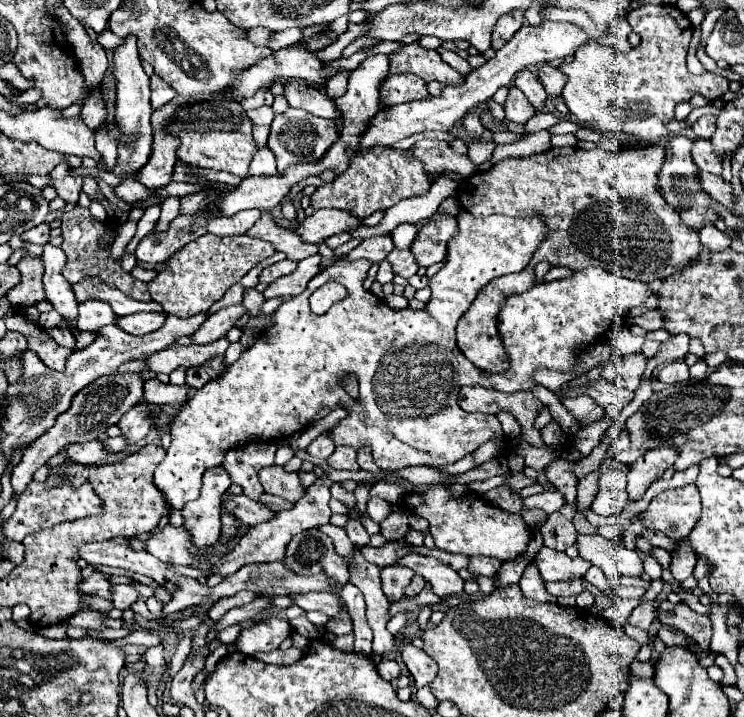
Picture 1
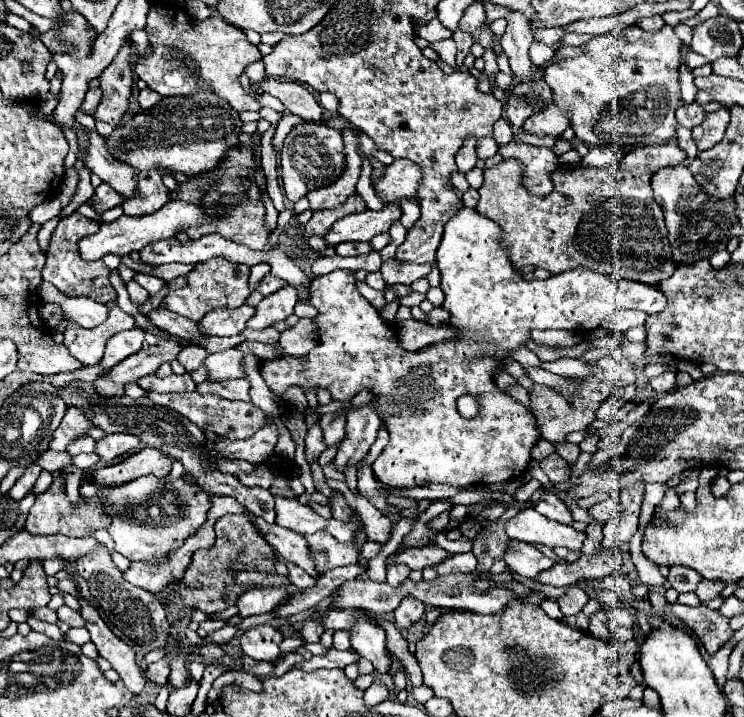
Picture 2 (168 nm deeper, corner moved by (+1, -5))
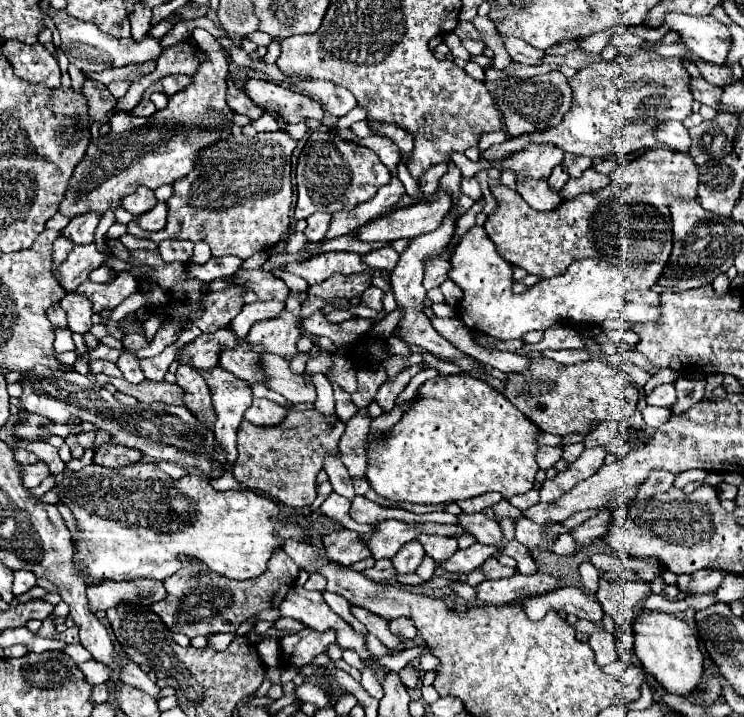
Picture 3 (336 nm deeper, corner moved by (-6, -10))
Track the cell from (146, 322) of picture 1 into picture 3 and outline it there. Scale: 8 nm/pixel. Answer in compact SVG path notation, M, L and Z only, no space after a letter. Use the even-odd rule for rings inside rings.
M123 348L121 356L117 360L117 368L121 370L123 378L129 380L129 382L133 382L133 384L139 384L139 382L145 380L143 372L139 368L139 358L135 356L135 350L131 350L131 348Z

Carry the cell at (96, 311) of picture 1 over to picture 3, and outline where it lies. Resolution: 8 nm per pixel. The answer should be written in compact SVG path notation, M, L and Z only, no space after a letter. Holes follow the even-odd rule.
M65 294L65 298L61 298L59 306L67 312L67 324L71 332L77 334L85 334L91 330L93 322L91 322L91 302L81 296L81 294Z

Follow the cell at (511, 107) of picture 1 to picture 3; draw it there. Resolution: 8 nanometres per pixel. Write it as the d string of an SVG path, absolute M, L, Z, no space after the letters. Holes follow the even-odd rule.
M551 70L533 78L507 76L493 84L493 94L503 114L503 124L511 136L533 134L557 126L571 106L571 88L565 82L565 74L559 70Z

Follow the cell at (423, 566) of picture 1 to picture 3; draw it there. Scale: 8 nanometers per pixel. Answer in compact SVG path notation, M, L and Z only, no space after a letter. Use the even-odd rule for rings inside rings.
M489 558L485 562L485 566L479 566L477 568L479 572L485 574L487 580L497 580L497 578L507 578L507 576L513 576L515 574L515 568L507 568L507 566L501 566L495 558Z

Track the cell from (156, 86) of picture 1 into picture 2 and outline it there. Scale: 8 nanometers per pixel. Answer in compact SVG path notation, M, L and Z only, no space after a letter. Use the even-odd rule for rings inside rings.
M142 89L140 91L140 95L138 95L138 105L142 107L142 109L150 109L150 107L154 107L158 101L160 101L162 97L158 95L158 93L154 93L152 89Z

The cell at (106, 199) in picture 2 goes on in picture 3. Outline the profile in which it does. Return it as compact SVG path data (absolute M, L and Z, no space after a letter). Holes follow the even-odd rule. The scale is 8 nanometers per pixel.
M79 214L79 218L73 218L65 226L63 234L71 238L75 244L89 244L95 238L95 228L99 220L101 218L97 218L97 214Z

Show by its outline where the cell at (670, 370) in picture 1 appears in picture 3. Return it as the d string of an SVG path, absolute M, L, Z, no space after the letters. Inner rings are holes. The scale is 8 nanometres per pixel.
M661 384L645 400L647 400L647 404L653 404L653 406L669 406L669 404L675 404L675 400L677 400L675 386L673 384Z

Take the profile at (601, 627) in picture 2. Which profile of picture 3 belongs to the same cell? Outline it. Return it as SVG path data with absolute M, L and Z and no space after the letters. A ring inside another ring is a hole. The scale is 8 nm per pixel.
M595 632L589 638L589 646L595 650L595 662L599 666L605 666L617 660L617 636L615 634Z

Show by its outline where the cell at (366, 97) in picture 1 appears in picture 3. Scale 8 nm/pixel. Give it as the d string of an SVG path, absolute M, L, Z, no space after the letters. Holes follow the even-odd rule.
M317 212L313 216L307 218L307 228L305 228L305 234L307 234L307 240L309 242L321 242L325 238L325 232L329 230L329 222L331 222L331 214L325 214L325 212Z

